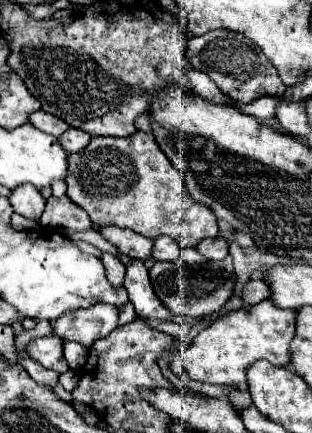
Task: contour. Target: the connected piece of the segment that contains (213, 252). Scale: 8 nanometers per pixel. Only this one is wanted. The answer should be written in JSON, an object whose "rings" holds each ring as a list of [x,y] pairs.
{"rings":[[[214,236],[214,238],[206,238],[202,240],[198,246],[202,256],[206,256],[208,260],[222,260],[228,256],[228,240],[222,236]]]}

